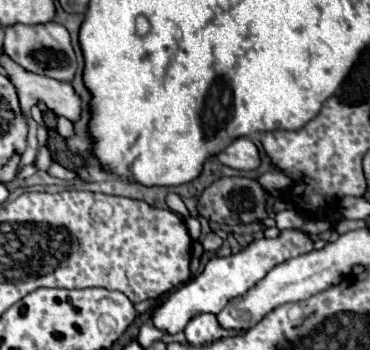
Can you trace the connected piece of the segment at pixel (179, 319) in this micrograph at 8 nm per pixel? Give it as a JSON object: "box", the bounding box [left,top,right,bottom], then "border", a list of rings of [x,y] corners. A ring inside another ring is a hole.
{"box":[151,230,313,334],"border":[[[281,230],[277,238],[259,238],[249,242],[241,252],[231,254],[231,256],[213,256],[203,272],[189,284],[183,284],[181,288],[173,290],[167,300],[155,310],[155,314],[151,316],[151,322],[155,328],[165,330],[167,334],[175,334],[179,330],[185,328],[185,324],[191,320],[191,316],[197,316],[201,312],[221,312],[223,306],[227,304],[227,300],[237,298],[241,294],[245,294],[253,284],[257,284],[273,266],[307,254],[313,248],[313,240],[311,234],[307,230]]]}

